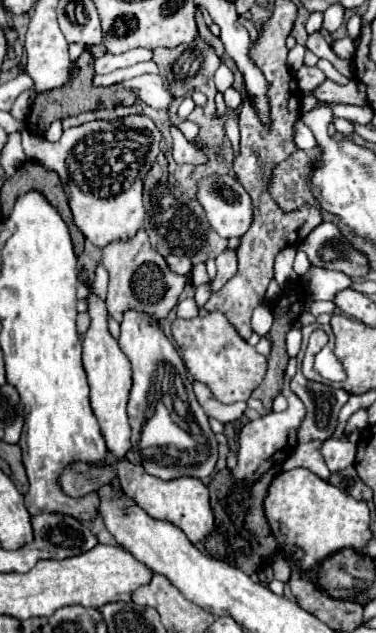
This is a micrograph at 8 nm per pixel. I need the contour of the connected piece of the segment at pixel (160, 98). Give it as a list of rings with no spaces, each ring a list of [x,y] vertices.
[[[140,75],[128,81],[122,81],[124,87],[128,89],[136,89],[138,97],[142,101],[146,101],[146,105],[156,107],[156,109],[170,109],[174,97],[170,87],[164,83],[164,79],[160,75]]]

